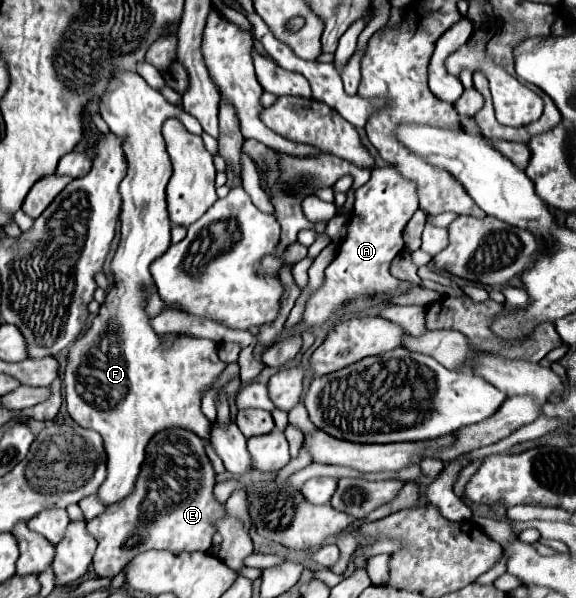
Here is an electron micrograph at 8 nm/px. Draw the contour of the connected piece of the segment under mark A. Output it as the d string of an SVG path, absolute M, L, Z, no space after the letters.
M373 168L367 184L355 190L355 206L349 222L347 238L339 244L335 260L325 270L323 286L307 300L303 312L303 326L321 326L347 300L371 294L395 294L399 282L389 274L391 260L403 252L403 230L419 208L415 184L397 174L395 168Z

